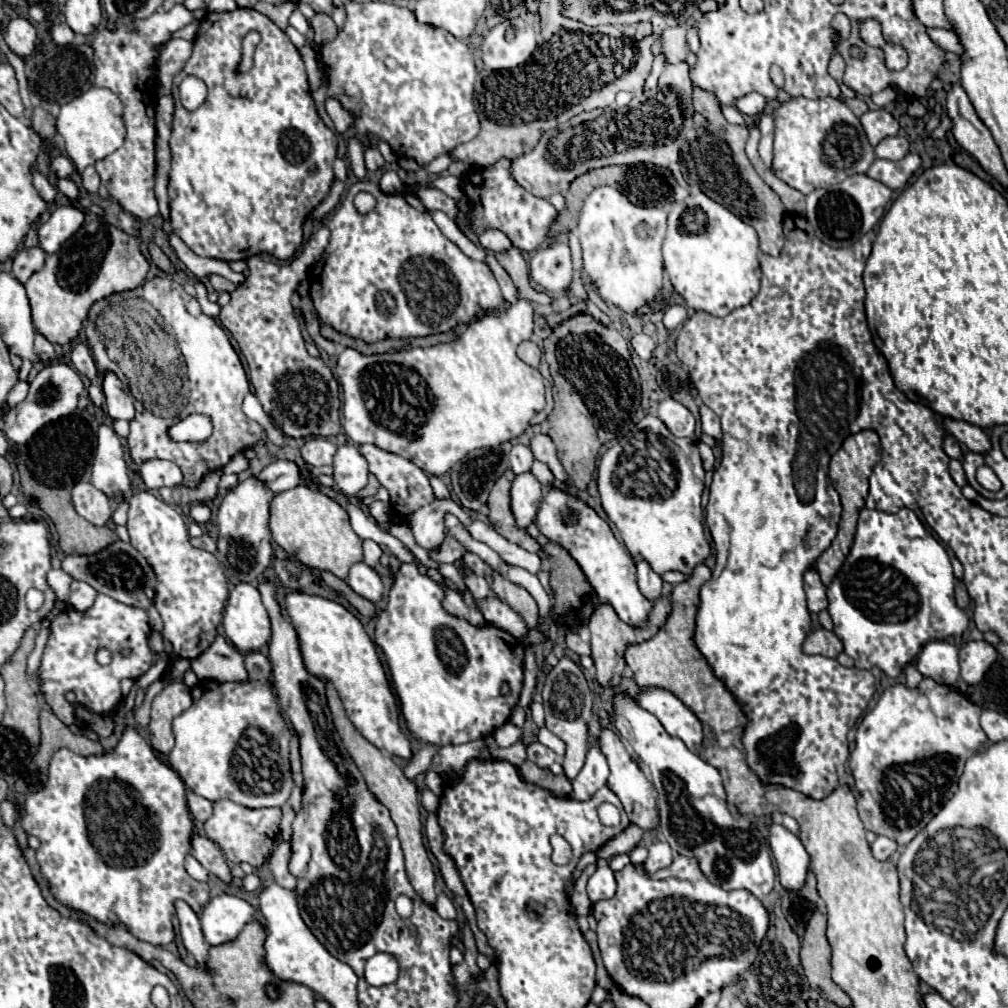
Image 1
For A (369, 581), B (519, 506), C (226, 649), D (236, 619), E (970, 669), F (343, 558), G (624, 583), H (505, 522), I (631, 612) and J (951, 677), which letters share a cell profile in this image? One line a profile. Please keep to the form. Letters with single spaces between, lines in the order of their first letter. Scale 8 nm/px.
A
B
C
D
E
F
G I
H
J

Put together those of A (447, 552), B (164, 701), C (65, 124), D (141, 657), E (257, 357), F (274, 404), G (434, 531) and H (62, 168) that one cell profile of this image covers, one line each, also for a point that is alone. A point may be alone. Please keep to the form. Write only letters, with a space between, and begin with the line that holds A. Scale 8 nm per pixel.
A
B
C
D
E F
G
H

